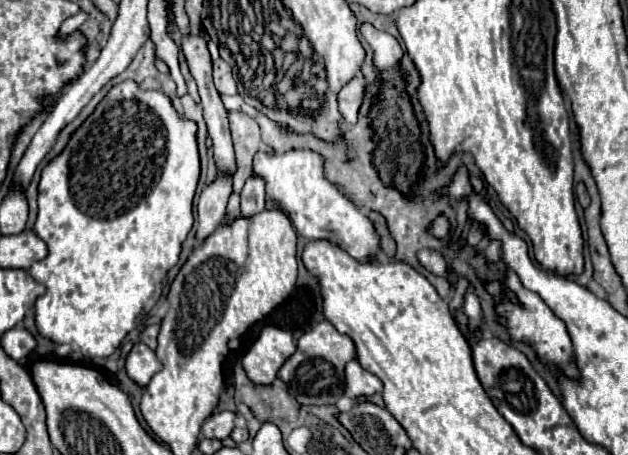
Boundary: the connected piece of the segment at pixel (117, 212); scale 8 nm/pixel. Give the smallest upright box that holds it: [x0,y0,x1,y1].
[29,80,199,356]

